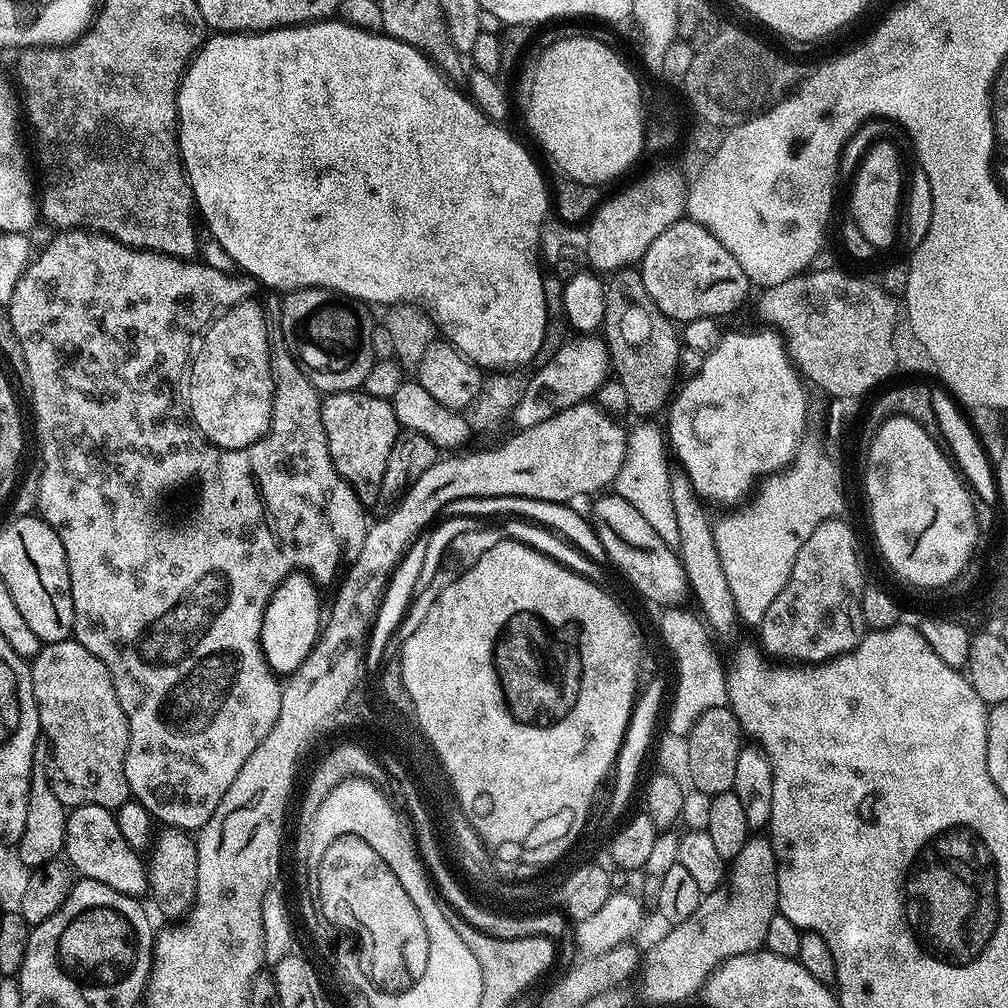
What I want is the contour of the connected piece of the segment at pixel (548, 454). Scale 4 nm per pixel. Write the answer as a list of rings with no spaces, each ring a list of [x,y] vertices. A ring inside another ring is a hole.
[[[585,402],[564,408],[534,426],[519,429],[515,433],[517,436],[510,437],[497,448],[488,448],[485,452],[448,454],[445,460],[444,457],[437,459],[430,470],[409,484],[408,491],[393,507],[397,508],[369,527],[366,542],[362,542],[362,550],[358,550],[358,558],[350,561],[343,573],[344,581],[343,576],[339,581],[340,589],[332,600],[332,609],[329,612],[327,609],[326,623],[316,637],[312,652],[296,672],[304,670],[318,674],[342,670],[352,674],[354,664],[361,669],[365,667],[366,654],[358,654],[358,646],[367,645],[376,612],[380,609],[380,600],[388,589],[388,580],[396,563],[404,557],[413,540],[447,509],[450,502],[471,496],[505,498],[518,495],[565,503],[574,501],[575,496],[591,497],[603,493],[607,489],[604,487],[615,481],[628,445],[625,429],[616,424],[619,423],[596,403]],[[348,652],[352,654],[352,662],[334,660],[344,658]]]

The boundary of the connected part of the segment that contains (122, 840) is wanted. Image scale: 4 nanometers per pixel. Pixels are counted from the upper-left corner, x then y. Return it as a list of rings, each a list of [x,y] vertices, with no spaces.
[[[93,804],[73,808],[66,822],[63,855],[83,879],[102,882],[102,886],[110,886],[110,890],[118,890],[118,894],[144,898],[149,895],[148,869],[128,838],[125,832],[118,830],[113,809]]]

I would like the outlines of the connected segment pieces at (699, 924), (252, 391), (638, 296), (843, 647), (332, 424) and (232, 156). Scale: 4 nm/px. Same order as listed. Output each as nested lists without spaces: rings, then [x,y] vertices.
[[[749,838],[746,842],[746,846],[742,846],[742,850],[738,850],[738,854],[730,862],[730,867],[726,872],[726,879],[719,888],[714,889],[713,892],[707,893],[701,899],[698,910],[694,910],[694,914],[690,914],[690,918],[686,918],[680,924],[673,924],[667,930],[668,933],[649,950],[648,953],[643,953],[642,956],[642,972],[644,968],[644,996],[652,1004],[676,1004],[679,1000],[684,1000],[687,996],[692,996],[703,987],[705,980],[707,980],[709,973],[711,973],[718,965],[720,965],[723,960],[729,960],[732,956],[737,956],[738,954],[746,954],[747,952],[759,952],[764,948],[764,940],[752,940],[752,942],[742,942],[742,940],[736,940],[732,938],[734,934],[742,934],[742,932],[734,932],[732,928],[738,928],[738,926],[732,926],[732,922],[736,924],[740,918],[774,918],[778,914],[778,909],[776,907],[776,899],[778,898],[778,882],[776,881],[776,855],[772,849],[771,839],[763,838],[764,840],[756,840],[756,838]]]
[[[249,298],[223,311],[205,329],[203,342],[198,346],[188,372],[186,406],[196,428],[217,448],[244,449],[268,432],[272,422],[273,394],[275,392],[274,368],[270,366],[268,322],[263,308]]]
[[[627,266],[617,269],[611,275],[605,287],[604,301],[606,310],[603,312],[602,336],[608,347],[609,361],[619,383],[625,387],[629,411],[638,414],[640,418],[646,418],[661,410],[667,405],[671,397],[674,376],[679,373],[679,361],[681,343],[673,321],[664,316],[657,308],[657,304],[650,298],[642,282],[639,269]]]
[[[844,518],[822,522],[802,542],[782,594],[770,602],[770,610],[758,625],[763,651],[790,662],[822,664],[856,648],[866,631],[860,605],[865,586],[851,526]]]
[[[363,390],[329,392],[320,401],[320,413],[338,474],[356,491],[361,504],[377,503],[382,474],[386,474],[386,462],[390,462],[390,450],[394,450],[394,442],[402,432],[391,403]]]
[[[329,18],[329,19],[326,19],[326,20],[321,20],[321,21],[319,21],[319,22],[313,22],[313,23],[311,23],[311,24],[302,24],[302,25],[299,25],[299,26],[289,26],[289,27],[286,27],[286,28],[274,28],[274,29],[272,29],[272,31],[271,31],[271,32],[257,32],[257,33],[255,33],[255,34],[212,34],[212,35],[209,35],[209,36],[208,36],[208,37],[207,37],[207,39],[205,39],[205,42],[204,42],[204,46],[203,46],[203,48],[201,48],[201,49],[200,49],[200,51],[199,51],[199,52],[197,52],[197,53],[196,53],[196,55],[195,55],[195,56],[193,56],[193,58],[192,58],[192,63],[191,63],[191,64],[189,64],[189,65],[188,65],[188,69],[186,69],[186,71],[184,71],[184,78],[183,78],[183,80],[181,80],[181,81],[180,81],[180,93],[179,93],[179,94],[178,94],[178,98],[177,98],[177,99],[176,99],[176,111],[177,111],[177,113],[178,113],[178,139],[179,139],[179,141],[180,141],[180,159],[181,159],[181,160],[183,160],[183,162],[184,162],[184,173],[185,173],[185,174],[187,174],[187,175],[188,175],[188,185],[189,185],[189,186],[190,186],[190,187],[191,187],[191,188],[192,188],[192,199],[193,199],[193,201],[194,201],[194,204],[195,204],[195,207],[196,207],[196,208],[197,208],[197,209],[198,209],[198,212],[199,212],[199,215],[200,215],[200,212],[201,212],[201,214],[202,214],[202,215],[204,215],[204,220],[205,220],[205,222],[206,222],[206,223],[208,223],[208,228],[209,228],[209,230],[210,230],[210,231],[212,231],[212,232],[209,232],[209,233],[210,233],[210,236],[211,236],[211,239],[214,239],[214,240],[216,240],[216,241],[218,241],[218,243],[220,243],[220,245],[221,245],[221,246],[222,246],[222,250],[226,250],[226,254],[230,254],[230,258],[231,258],[231,259],[232,259],[232,262],[233,262],[233,265],[235,265],[235,267],[236,267],[236,268],[237,268],[237,269],[239,269],[239,271],[240,271],[240,272],[241,272],[241,273],[244,273],[244,274],[247,274],[247,275],[249,275],[249,276],[251,276],[251,277],[252,277],[252,279],[253,279],[253,281],[256,281],[256,282],[259,282],[259,283],[260,283],[260,280],[261,280],[261,282],[262,282],[262,283],[264,283],[264,284],[265,284],[265,286],[266,286],[266,287],[268,287],[268,288],[277,288],[277,290],[278,290],[278,291],[280,291],[280,294],[287,294],[287,293],[290,293],[290,292],[293,292],[293,291],[294,291],[294,290],[295,290],[295,289],[296,289],[296,288],[332,288],[332,289],[333,289],[333,290],[335,290],[335,291],[336,291],[336,292],[340,292],[340,293],[342,293],[342,294],[343,294],[343,296],[352,296],[352,297],[353,297],[353,298],[355,298],[355,300],[363,300],[363,301],[364,301],[364,303],[365,303],[365,304],[367,304],[367,305],[369,305],[369,306],[373,306],[373,305],[376,305],[376,304],[378,304],[378,303],[386,303],[386,304],[394,304],[394,303],[396,303],[396,302],[398,302],[398,301],[407,301],[407,302],[415,302],[415,303],[417,303],[417,304],[419,304],[419,305],[421,305],[421,306],[423,306],[423,307],[424,307],[424,308],[426,308],[426,309],[427,309],[427,311],[428,311],[428,313],[429,313],[429,315],[431,315],[431,316],[432,316],[432,320],[433,320],[433,322],[434,322],[434,323],[435,323],[435,324],[436,324],[436,327],[437,327],[437,329],[438,329],[438,332],[439,332],[439,335],[440,335],[440,336],[441,336],[441,337],[443,337],[443,339],[444,339],[444,340],[445,340],[445,341],[447,341],[447,343],[450,343],[450,344],[452,344],[452,345],[454,345],[454,346],[455,346],[455,347],[456,347],[456,349],[457,349],[457,350],[458,350],[458,351],[459,351],[459,352],[460,352],[460,353],[462,353],[462,354],[463,354],[463,356],[465,356],[465,358],[467,358],[467,360],[469,360],[469,362],[471,362],[471,363],[473,363],[473,364],[475,364],[475,365],[476,365],[476,367],[477,367],[477,368],[479,368],[479,369],[481,369],[481,370],[516,370],[516,369],[519,369],[519,368],[520,368],[520,366],[519,366],[519,364],[529,364],[529,365],[531,365],[531,364],[532,364],[532,363],[533,363],[533,361],[535,361],[535,359],[536,359],[536,355],[537,355],[537,354],[538,354],[538,350],[539,350],[539,349],[540,349],[540,347],[541,347],[541,346],[542,346],[542,338],[543,338],[543,337],[544,337],[544,335],[545,335],[545,334],[546,334],[546,322],[547,322],[547,321],[548,321],[548,311],[547,311],[547,310],[546,310],[546,294],[545,294],[545,293],[544,293],[544,278],[545,278],[545,273],[544,273],[544,272],[543,272],[543,271],[541,271],[541,272],[540,272],[540,260],[541,260],[541,261],[542,261],[542,253],[541,253],[541,247],[540,247],[540,227],[542,227],[542,225],[543,225],[543,224],[544,224],[544,222],[545,222],[545,220],[547,220],[547,218],[548,218],[548,217],[549,217],[549,216],[550,216],[550,188],[547,188],[547,186],[546,186],[546,185],[544,185],[544,176],[543,176],[543,174],[542,174],[542,173],[540,173],[540,168],[539,168],[539,166],[538,166],[538,165],[536,165],[536,160],[535,160],[535,158],[534,158],[534,157],[532,157],[532,156],[531,156],[531,154],[530,154],[530,153],[528,153],[528,152],[527,152],[527,150],[526,150],[526,149],[524,149],[524,148],[523,148],[523,146],[522,146],[522,145],[520,145],[520,144],[519,144],[519,142],[518,142],[518,141],[516,141],[516,140],[515,140],[515,138],[514,138],[514,137],[512,137],[512,136],[511,136],[511,134],[510,134],[510,133],[508,133],[508,132],[507,132],[507,130],[506,130],[506,129],[504,129],[504,126],[501,126],[501,125],[500,125],[500,124],[499,124],[499,123],[497,123],[497,121],[494,121],[494,120],[490,120],[490,119],[488,119],[488,117],[487,117],[487,116],[484,116],[484,115],[483,115],[483,114],[482,114],[482,110],[481,110],[481,109],[480,109],[480,107],[478,107],[478,106],[477,106],[477,105],[476,105],[476,104],[475,104],[475,103],[474,103],[474,101],[472,101],[472,99],[471,99],[471,98],[469,98],[469,97],[468,97],[468,96],[467,96],[467,95],[465,95],[465,93],[464,93],[464,92],[463,92],[463,91],[461,91],[461,92],[462,92],[462,93],[460,93],[460,91],[461,91],[461,89],[460,89],[460,88],[459,88],[459,87],[456,87],[456,86],[453,86],[453,85],[451,85],[451,84],[449,84],[449,83],[448,83],[448,81],[447,81],[447,80],[445,80],[445,78],[444,78],[444,74],[443,74],[443,72],[441,72],[441,71],[440,71],[440,69],[439,69],[439,68],[437,68],[437,67],[436,67],[436,65],[434,65],[434,64],[432,64],[432,63],[430,63],[430,61],[429,61],[429,60],[427,60],[427,58],[426,58],[426,57],[425,57],[425,56],[423,56],[423,55],[422,55],[422,53],[420,53],[420,52],[419,52],[419,50],[418,50],[418,49],[416,49],[416,48],[415,48],[415,47],[414,47],[414,46],[410,46],[410,45],[409,45],[409,44],[407,44],[407,43],[406,43],[406,42],[402,42],[402,41],[401,41],[401,40],[396,40],[396,39],[394,39],[394,37],[392,37],[392,36],[389,36],[389,35],[387,35],[387,34],[373,34],[373,33],[372,33],[372,32],[363,32],[363,31],[362,31],[362,30],[358,30],[358,29],[357,29],[357,28],[355,28],[355,27],[354,27],[354,26],[350,26],[350,25],[349,25],[349,24],[345,24],[345,23],[344,23],[344,21],[343,21],[343,20],[341,20],[341,19],[339,19],[339,18]]]

